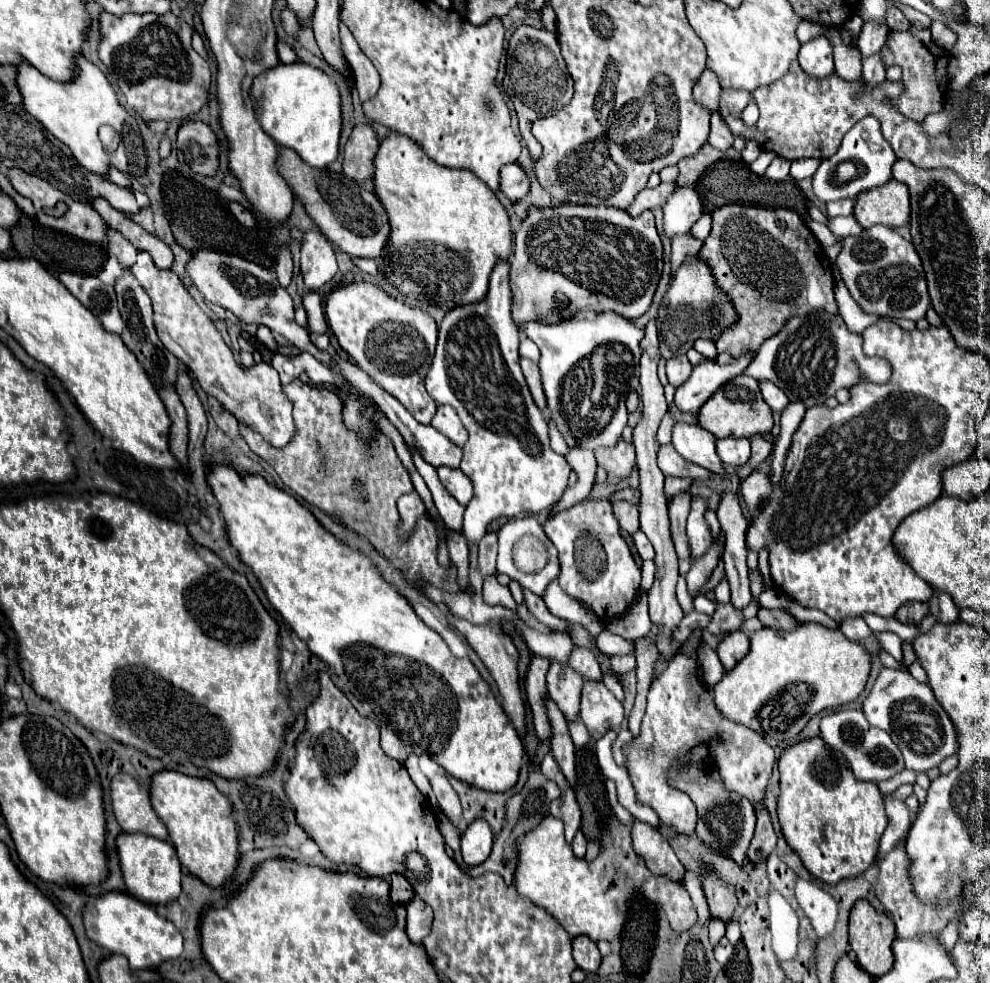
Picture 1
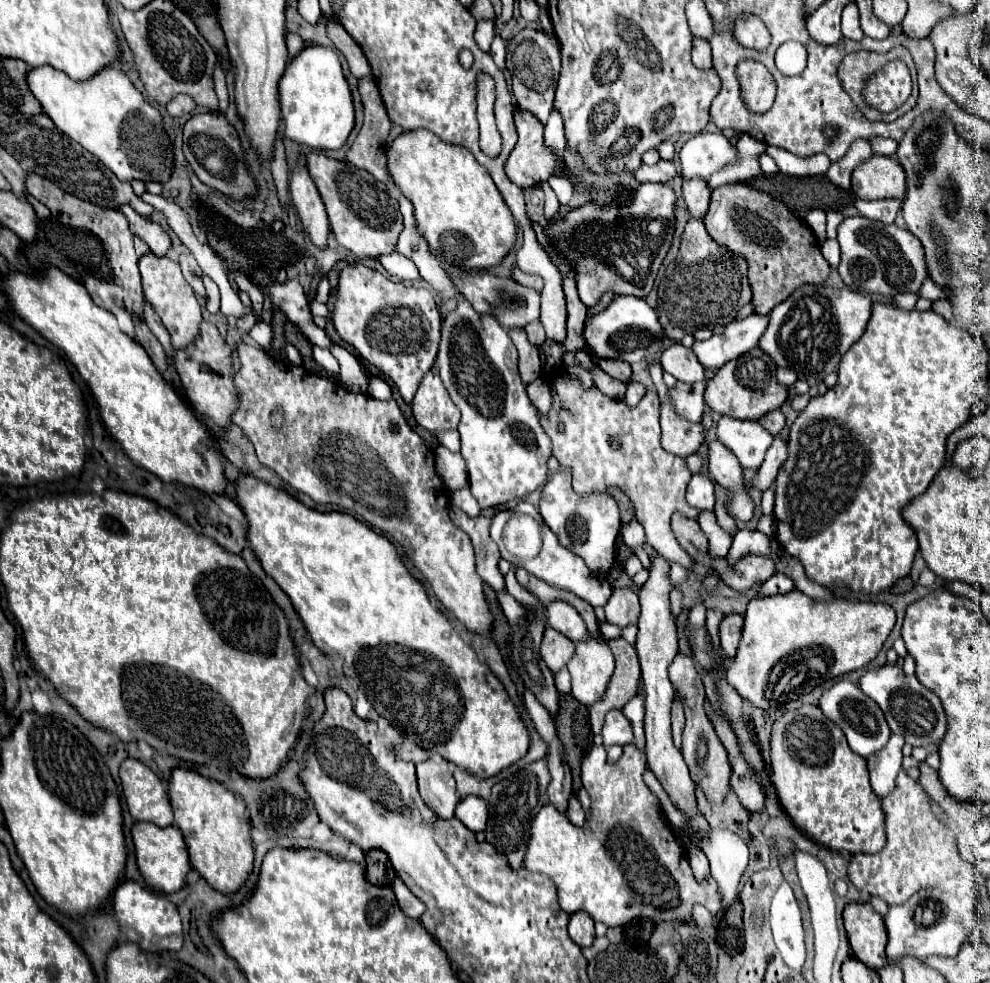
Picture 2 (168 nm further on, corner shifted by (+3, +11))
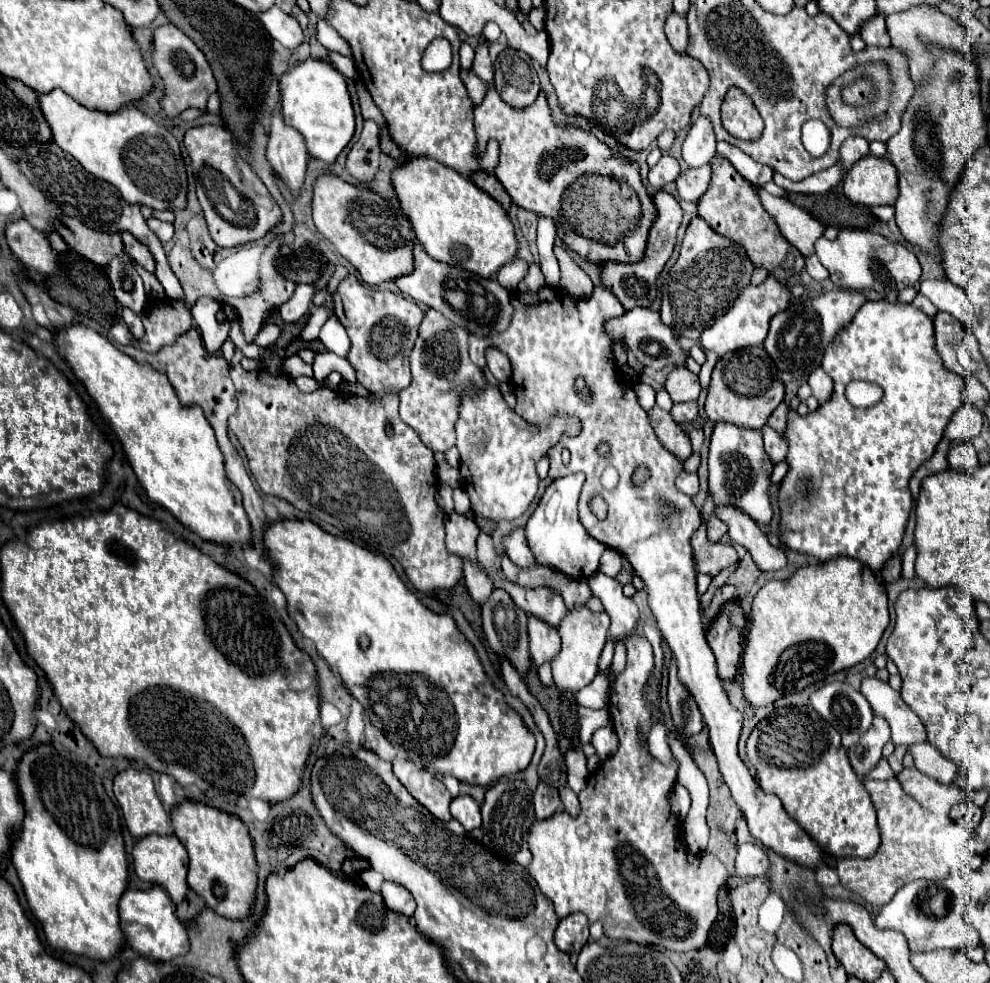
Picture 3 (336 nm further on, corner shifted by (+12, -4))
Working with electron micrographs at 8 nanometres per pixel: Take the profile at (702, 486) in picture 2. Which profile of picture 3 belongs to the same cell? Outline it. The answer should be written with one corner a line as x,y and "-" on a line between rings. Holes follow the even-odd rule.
682,471
676,479
676,487
678,487
678,491
682,491
688,497
696,497
696,493
698,493
698,475

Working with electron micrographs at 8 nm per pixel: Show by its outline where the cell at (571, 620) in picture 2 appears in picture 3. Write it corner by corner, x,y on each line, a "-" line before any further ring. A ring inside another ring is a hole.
506,583
506,591
514,599
516,607
522,607
522,611
526,615
540,617
540,621
548,623
554,629
560,627
560,623
566,615
566,605
558,593
554,593
550,589
536,589
530,593
530,589
522,589
514,583

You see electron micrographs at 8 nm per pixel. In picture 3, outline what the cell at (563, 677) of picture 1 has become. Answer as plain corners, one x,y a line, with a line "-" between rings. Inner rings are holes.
528,617
528,637
530,637
530,655
532,663
540,667
546,661
552,661
560,653
560,635
550,625
542,623
536,617

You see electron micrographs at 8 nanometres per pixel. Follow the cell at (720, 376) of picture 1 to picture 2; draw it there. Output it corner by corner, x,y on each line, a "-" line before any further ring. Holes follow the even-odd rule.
751,314
747,318
733,318
721,334
713,334
705,342
695,342
693,350
703,368
721,368
721,364
743,356
759,344
769,314

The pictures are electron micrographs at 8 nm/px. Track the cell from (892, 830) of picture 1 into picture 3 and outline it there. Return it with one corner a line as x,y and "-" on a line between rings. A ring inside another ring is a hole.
874,715
872,727
870,731
860,739
860,743
856,747
852,747
848,751
850,763
856,771
856,775
866,781
866,775
876,769
878,761
882,759
882,749
884,745
890,741
890,731
888,731
888,723
882,717

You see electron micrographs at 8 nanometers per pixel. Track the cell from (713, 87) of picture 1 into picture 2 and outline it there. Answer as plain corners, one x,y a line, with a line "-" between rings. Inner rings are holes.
693,36
691,56
693,56
693,64
697,68
709,68
709,64
711,64
711,48
709,48
709,42
703,40
703,38

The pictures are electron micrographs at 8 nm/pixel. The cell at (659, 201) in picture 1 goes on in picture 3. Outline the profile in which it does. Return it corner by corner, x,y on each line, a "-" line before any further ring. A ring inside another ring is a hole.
668,153
662,155
662,159
648,171
648,183
656,189
662,189
666,183
676,181
680,175
680,165
674,157
670,157

